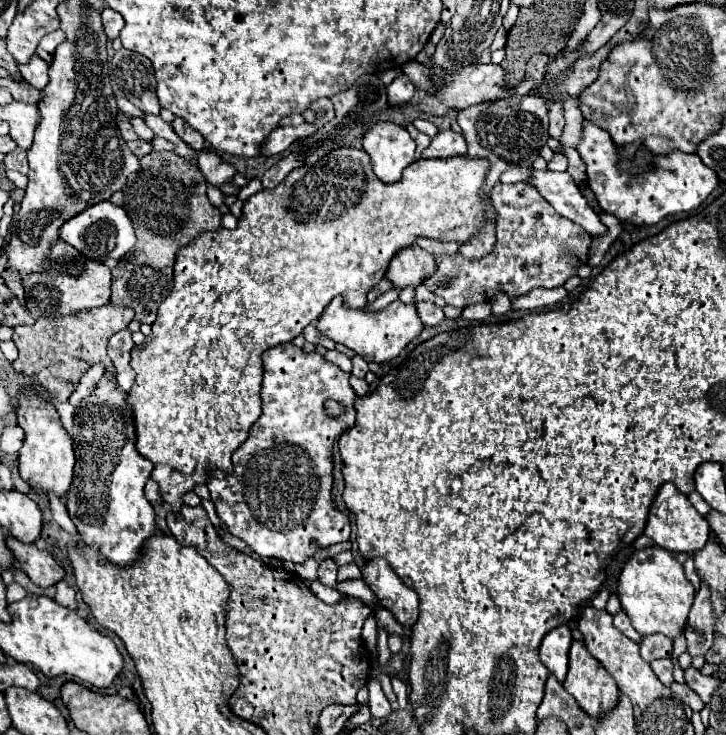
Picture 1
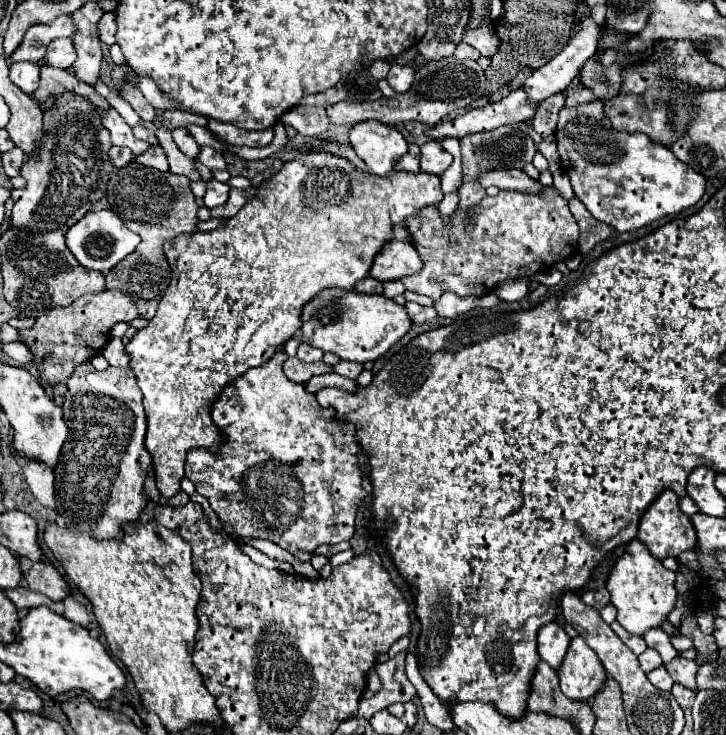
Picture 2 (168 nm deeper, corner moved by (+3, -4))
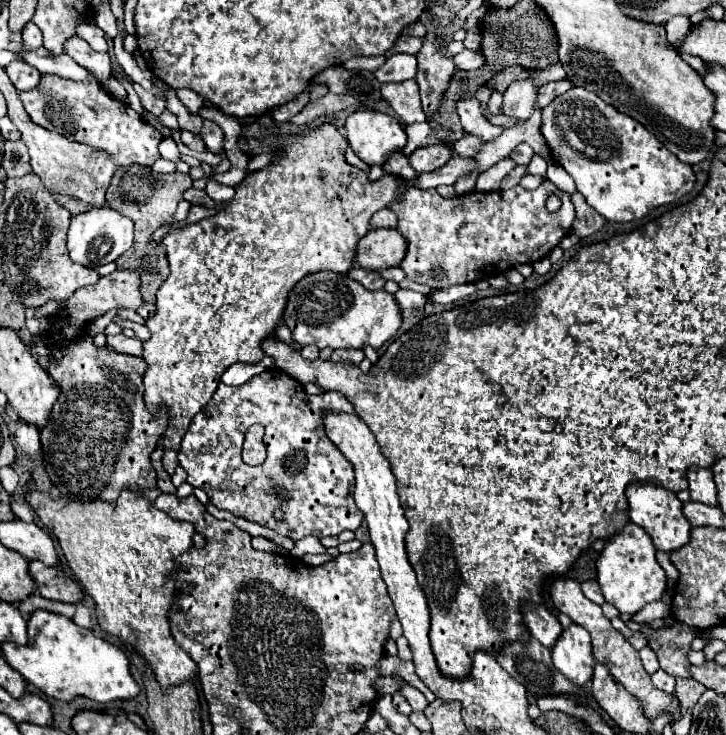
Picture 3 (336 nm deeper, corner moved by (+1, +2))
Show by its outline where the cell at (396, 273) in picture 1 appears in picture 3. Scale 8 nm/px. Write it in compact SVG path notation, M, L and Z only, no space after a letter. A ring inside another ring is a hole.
M395 228L371 230L359 240L355 264L375 272L399 266L407 254L407 246L407 240Z

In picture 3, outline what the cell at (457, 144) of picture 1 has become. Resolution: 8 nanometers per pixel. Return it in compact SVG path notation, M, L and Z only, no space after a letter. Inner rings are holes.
M433 144L433 146L421 146L417 148L409 160L411 166L423 174L423 172L433 172L437 168L441 168L443 164L447 164L447 160L451 160L453 150L447 144Z

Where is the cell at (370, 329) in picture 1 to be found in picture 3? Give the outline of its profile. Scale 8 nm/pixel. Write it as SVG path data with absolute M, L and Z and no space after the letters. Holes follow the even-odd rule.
M317 272L307 276L307 280L299 282L287 302L285 310L285 326L291 328L293 340L299 346L315 344L317 348L365 348L371 346L379 350L389 338L393 338L401 326L401 308L395 300L393 294L385 290L367 290L359 282L351 280L347 274L337 274L337 272Z

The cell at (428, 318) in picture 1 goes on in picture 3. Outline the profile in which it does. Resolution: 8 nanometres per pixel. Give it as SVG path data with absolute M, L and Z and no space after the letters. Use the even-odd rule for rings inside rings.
M399 290L395 294L395 300L399 302L401 310L413 310L413 308L423 308L427 304L427 298L419 292L413 290Z

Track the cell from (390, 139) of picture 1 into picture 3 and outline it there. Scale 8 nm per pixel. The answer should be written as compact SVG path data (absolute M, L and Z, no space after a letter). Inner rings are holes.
M359 110L349 114L345 130L353 152L369 166L383 166L389 154L401 150L407 142L407 134L399 120L375 110Z

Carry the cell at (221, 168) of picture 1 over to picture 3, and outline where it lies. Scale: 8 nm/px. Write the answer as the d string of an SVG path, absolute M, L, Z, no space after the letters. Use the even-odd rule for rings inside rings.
M205 120L201 136L203 136L203 142L205 142L209 152L213 152L213 154L221 154L223 152L223 130L215 122Z

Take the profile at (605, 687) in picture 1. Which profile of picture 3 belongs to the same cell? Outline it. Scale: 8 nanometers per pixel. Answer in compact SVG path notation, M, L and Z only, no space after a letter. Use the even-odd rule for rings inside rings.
M571 624L569 628L565 628L551 652L555 668L567 680L577 686L585 686L587 682L591 682L595 658L591 650L589 632L583 626Z

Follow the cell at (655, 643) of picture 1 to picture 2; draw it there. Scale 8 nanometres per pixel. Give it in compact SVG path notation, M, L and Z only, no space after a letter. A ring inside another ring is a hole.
M647 648L647 650L639 656L639 662L641 662L641 668L643 668L645 674L649 674L651 670L655 670L655 668L659 668L659 666L663 664L661 656L659 656L657 650L653 650L653 648Z

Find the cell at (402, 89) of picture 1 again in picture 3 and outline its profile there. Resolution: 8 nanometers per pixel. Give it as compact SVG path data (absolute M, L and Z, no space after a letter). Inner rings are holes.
M393 54L387 62L373 72L381 82L403 82L413 78L417 72L417 60L411 54Z

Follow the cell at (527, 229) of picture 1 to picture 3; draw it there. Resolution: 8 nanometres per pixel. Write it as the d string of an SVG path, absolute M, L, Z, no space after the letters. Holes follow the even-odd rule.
M543 180L535 190L515 186L511 190L469 192L453 198L443 198L433 188L421 190L409 186L403 192L403 200L389 204L389 208L399 216L397 230L409 242L407 256L401 264L403 272L407 272L409 280L427 284L435 290L489 280L519 264L533 264L559 246L559 242L571 232L575 220L571 196L561 192L551 180ZM551 192L563 202L557 212L545 208L545 198ZM433 266L441 266L445 278L431 278L429 270Z

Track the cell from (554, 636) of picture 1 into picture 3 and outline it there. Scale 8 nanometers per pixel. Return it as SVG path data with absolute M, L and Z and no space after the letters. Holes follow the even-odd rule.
M527 606L527 626L531 636L537 638L545 648L553 648L563 632L559 620L545 606Z

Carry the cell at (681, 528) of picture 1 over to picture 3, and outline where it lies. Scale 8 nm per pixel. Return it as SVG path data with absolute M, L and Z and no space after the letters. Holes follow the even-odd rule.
M637 482L627 486L627 500L629 500L629 516L631 522L641 526L653 540L655 548L661 552L673 552L683 548L691 538L691 524L683 516L683 504L677 500L675 492L665 490L663 486L655 486L651 482Z

